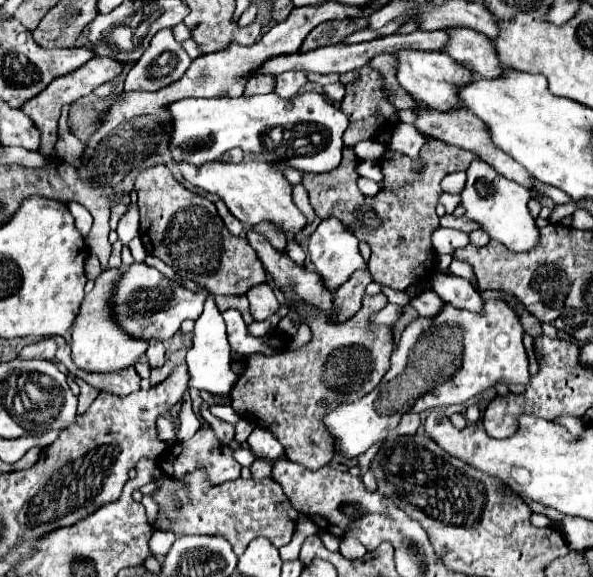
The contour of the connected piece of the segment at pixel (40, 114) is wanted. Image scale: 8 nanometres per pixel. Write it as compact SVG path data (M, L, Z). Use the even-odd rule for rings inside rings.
M94 57L94 59L90 59L86 65L78 67L76 71L66 73L66 75L54 79L40 95L36 95L34 99L30 99L30 101L24 103L24 109L22 109L22 111L24 111L28 117L34 119L36 127L38 127L40 133L42 133L42 149L40 149L42 155L54 155L56 131L58 131L58 117L60 117L62 105L74 103L74 101L78 101L80 97L90 95L98 85L116 79L122 71L124 71L124 69L122 69L122 63L120 63L120 61L110 59L110 57Z

